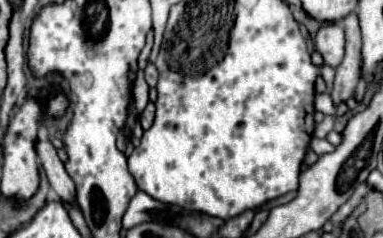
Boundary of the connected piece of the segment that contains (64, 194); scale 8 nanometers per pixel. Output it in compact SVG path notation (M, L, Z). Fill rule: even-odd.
M39 140L37 142L37 154L39 154L41 164L45 168L45 174L49 176L49 184L51 184L53 192L59 196L61 202L75 206L75 184L73 184L71 176L67 174L63 162L59 160L53 144Z

